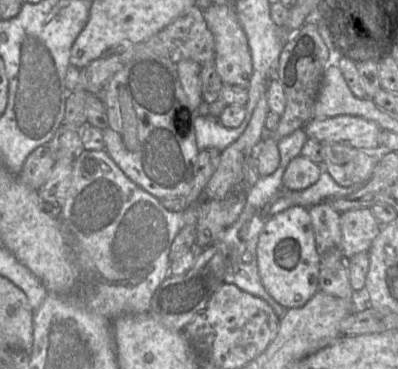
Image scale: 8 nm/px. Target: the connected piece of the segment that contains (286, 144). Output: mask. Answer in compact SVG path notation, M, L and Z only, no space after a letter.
M299 128L292 134L278 141L280 163L278 168L271 175L259 177L256 184L247 192L246 203L238 219L222 233L217 235L216 240L210 246L219 246L226 249L228 267L224 275L224 282L237 286L244 292L261 298L274 311L281 320L288 309L277 303L266 291L261 281L257 262L257 244L261 231L265 224L276 214L292 206L310 208L323 203L329 199L344 197L357 191L362 185L342 187L337 184L328 171L323 171L318 181L302 191L282 190L283 174L292 159L301 155L301 150L308 139L305 129Z

